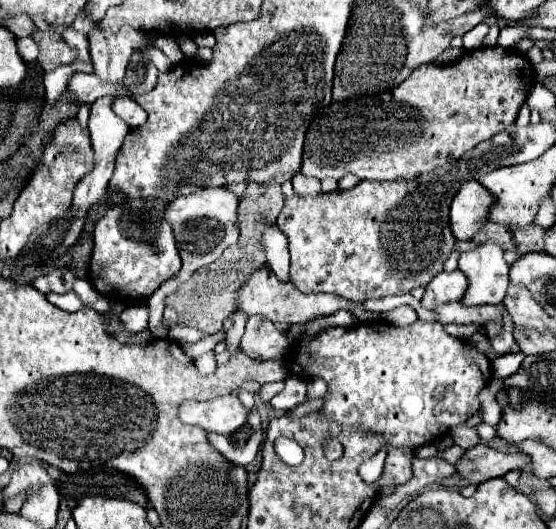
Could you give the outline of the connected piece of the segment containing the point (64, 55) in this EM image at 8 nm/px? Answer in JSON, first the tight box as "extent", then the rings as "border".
{"extent":[33,28,77,70],"border":[[[51,28],[47,32],[37,30],[33,34],[33,40],[39,46],[37,62],[41,64],[43,70],[53,70],[53,68],[57,68],[61,64],[69,64],[77,58],[75,50],[67,46],[67,42],[61,38],[59,30],[55,30],[55,28]]]}

